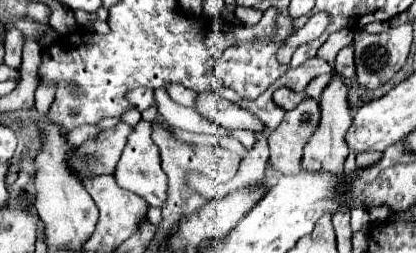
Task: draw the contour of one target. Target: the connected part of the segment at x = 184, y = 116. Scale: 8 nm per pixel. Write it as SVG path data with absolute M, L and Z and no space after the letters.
M156 90L156 102L158 102L158 112L174 128L190 130L190 132L202 132L202 134L216 134L216 136L228 136L228 130L210 124L204 116L200 116L194 108L184 108L168 96L166 90Z

